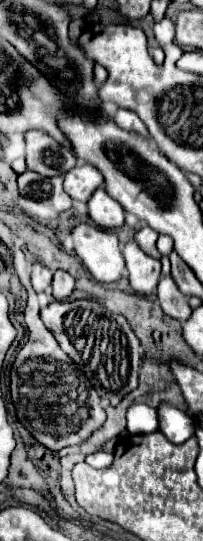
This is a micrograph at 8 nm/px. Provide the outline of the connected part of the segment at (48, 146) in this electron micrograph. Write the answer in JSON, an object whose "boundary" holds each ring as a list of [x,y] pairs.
{"boundary":[[[42,130],[26,132],[26,164],[28,170],[42,176],[60,176],[76,166],[72,150]]]}

